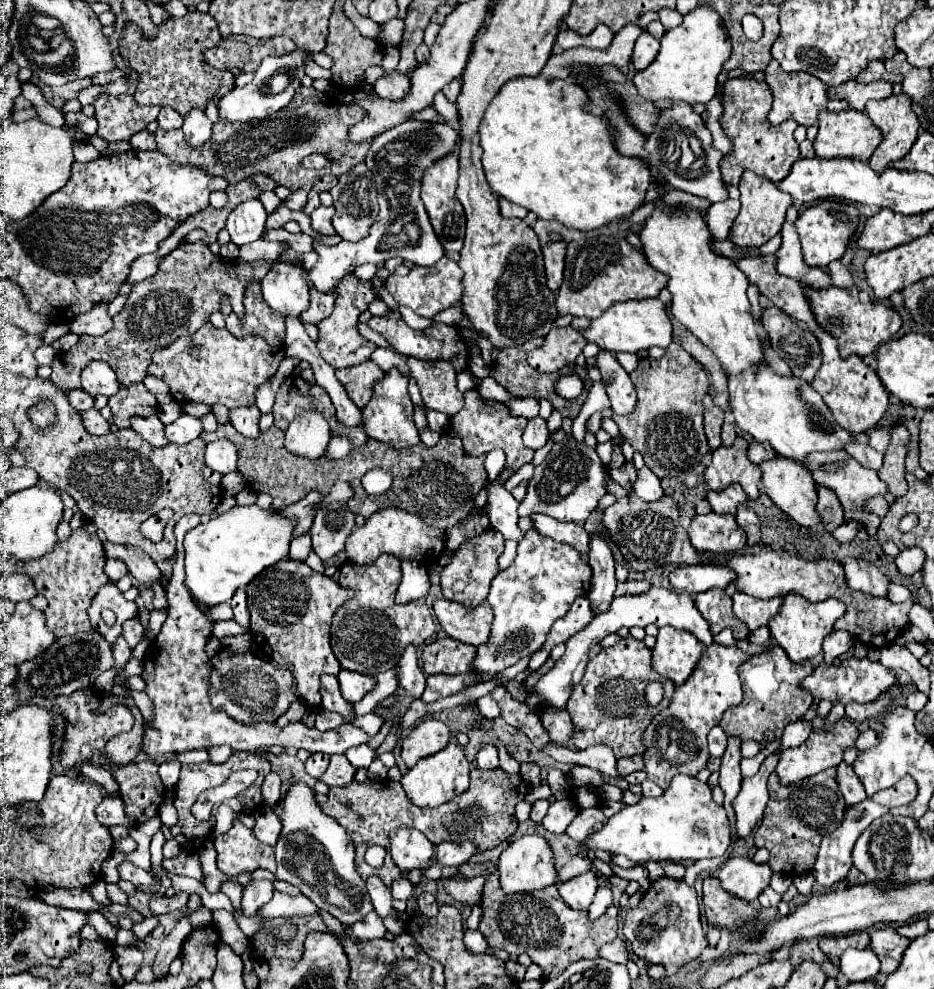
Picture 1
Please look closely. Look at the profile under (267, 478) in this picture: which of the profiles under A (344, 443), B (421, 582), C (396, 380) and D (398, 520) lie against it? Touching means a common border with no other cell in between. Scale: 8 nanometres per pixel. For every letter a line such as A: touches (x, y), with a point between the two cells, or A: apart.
A: touches (338, 458)
B: apart
C: touches (393, 446)
D: touches (408, 512)

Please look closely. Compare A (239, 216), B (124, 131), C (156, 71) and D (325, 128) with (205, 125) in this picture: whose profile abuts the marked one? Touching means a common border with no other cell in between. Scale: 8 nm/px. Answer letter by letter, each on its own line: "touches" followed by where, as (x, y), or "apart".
A: apart
B: apart
C: touches (194, 107)
D: touches (196, 146)

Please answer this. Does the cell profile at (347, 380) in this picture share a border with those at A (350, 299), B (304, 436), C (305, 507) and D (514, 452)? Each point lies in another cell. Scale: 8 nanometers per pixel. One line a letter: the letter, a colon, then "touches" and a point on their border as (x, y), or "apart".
A: touches (353, 364)
B: apart
C: apart
D: apart

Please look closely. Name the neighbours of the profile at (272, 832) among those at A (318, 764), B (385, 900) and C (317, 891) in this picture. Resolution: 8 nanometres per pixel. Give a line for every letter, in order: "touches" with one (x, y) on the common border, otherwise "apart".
A: apart
B: apart
C: touches (281, 825)

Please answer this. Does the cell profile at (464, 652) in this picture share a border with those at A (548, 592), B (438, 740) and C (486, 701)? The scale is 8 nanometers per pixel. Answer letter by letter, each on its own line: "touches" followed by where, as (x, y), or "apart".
A: touches (474, 658)
B: apart
C: apart

